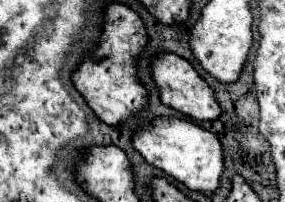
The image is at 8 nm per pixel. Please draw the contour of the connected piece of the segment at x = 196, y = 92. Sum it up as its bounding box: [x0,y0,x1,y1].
[151,53,221,121]

